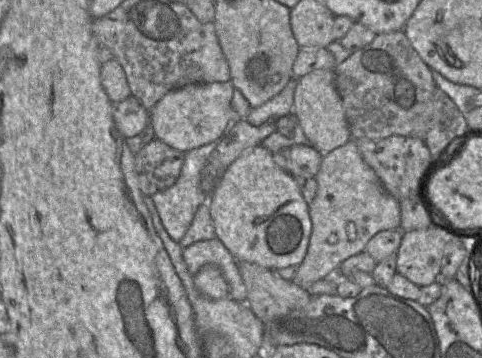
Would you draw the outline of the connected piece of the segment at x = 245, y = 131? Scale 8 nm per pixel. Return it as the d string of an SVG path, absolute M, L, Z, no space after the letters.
M240 119L210 153L200 172L199 187L209 198L229 165L247 149L261 145L276 130L277 119L268 119L260 126Z

